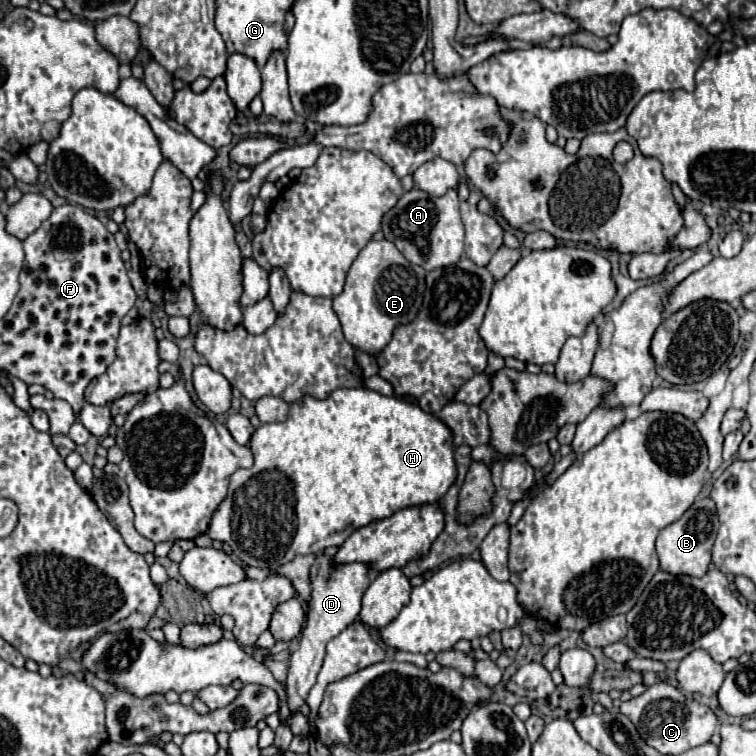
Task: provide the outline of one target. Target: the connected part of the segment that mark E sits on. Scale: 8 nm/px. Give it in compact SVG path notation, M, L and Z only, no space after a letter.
M369 241L351 269L347 271L347 281L343 293L333 299L333 311L337 313L345 339L359 351L377 355L391 341L397 325L407 325L415 321L425 291L425 271L419 265L409 263L393 243Z

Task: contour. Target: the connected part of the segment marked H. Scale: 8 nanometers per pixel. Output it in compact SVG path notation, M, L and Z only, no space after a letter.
M367 387L335 389L323 401L309 395L295 401L287 421L263 423L255 429L249 449L255 463L231 475L227 497L211 517L211 539L227 543L243 565L271 571L297 555L317 555L325 547L339 547L355 529L399 509L437 503L457 473L449 427L419 405L385 397Z

